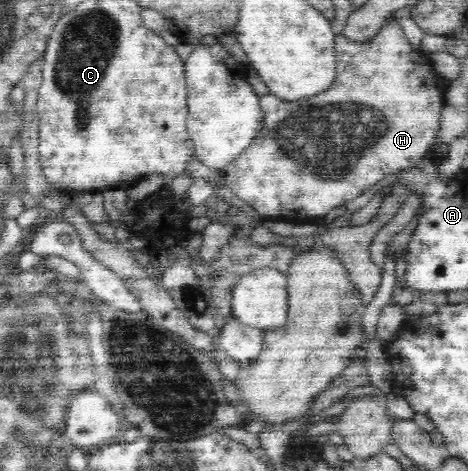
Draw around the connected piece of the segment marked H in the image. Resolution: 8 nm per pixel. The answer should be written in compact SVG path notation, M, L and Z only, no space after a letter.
M388 18L379 29L379 33L371 41L365 43L349 41L343 35L336 36L334 49L337 55L337 70L334 82L325 91L297 101L283 100L271 93L260 96L260 110L262 111L263 120L258 134L252 144L235 161L231 161L229 165L226 165L221 170L224 185L231 189L235 196L246 204L246 207L251 207L252 211L257 212L259 216L263 216L266 219L281 217L281 219L285 219L285 222L295 222L301 221L303 215L305 217L325 216L333 209L345 206L347 202L351 202L363 195L373 185L383 181L387 175L391 175L391 173L397 174L403 169L415 167L422 158L426 157L426 152L434 143L433 139L439 129L440 117L444 108L443 94L448 82L434 73L424 54L411 48L411 44L409 44L409 40L407 40L407 36L405 36L403 28L401 28L401 24L396 18Z

